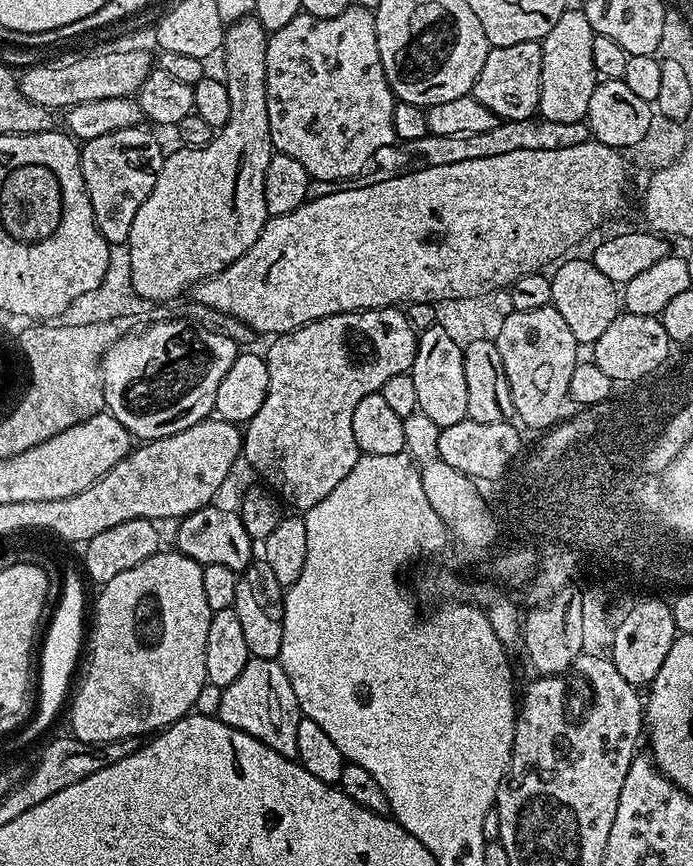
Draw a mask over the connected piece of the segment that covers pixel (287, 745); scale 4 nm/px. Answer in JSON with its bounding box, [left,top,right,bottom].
[218,658,302,757]

